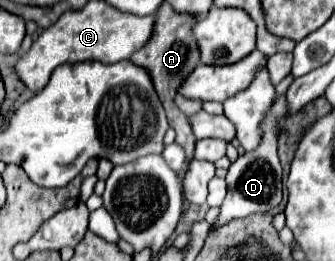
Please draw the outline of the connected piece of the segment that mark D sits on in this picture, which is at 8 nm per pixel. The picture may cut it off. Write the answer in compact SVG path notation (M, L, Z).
M277 95L265 119L261 121L263 137L261 137L259 147L239 155L237 161L227 171L227 197L221 205L219 219L211 225L211 231L219 229L219 225L225 225L225 221L247 217L249 213L263 213L281 203L281 195L283 195L281 193L281 163L277 157L277 133L275 131L277 131L277 123L285 119L287 113L289 113L289 107L285 101L285 95Z

